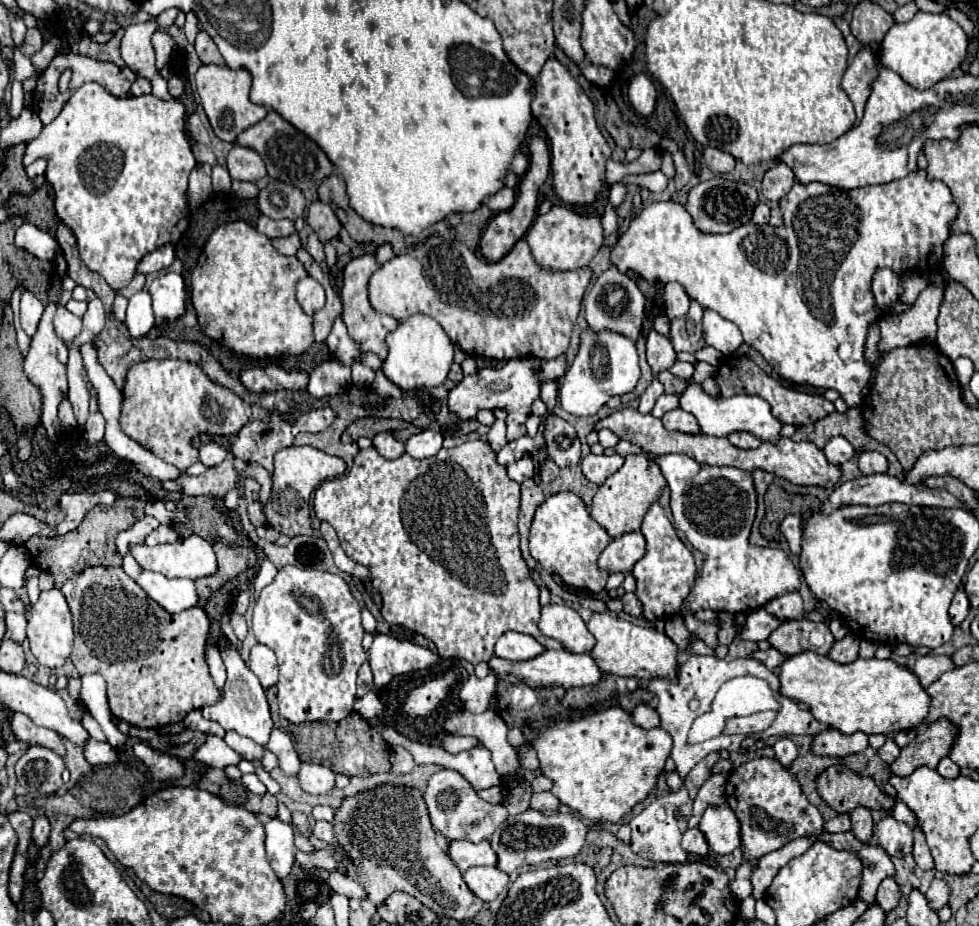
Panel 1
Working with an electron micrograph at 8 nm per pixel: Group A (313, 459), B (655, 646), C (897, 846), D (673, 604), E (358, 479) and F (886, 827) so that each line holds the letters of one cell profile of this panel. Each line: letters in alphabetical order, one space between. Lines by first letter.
A
B
C F
D
E

